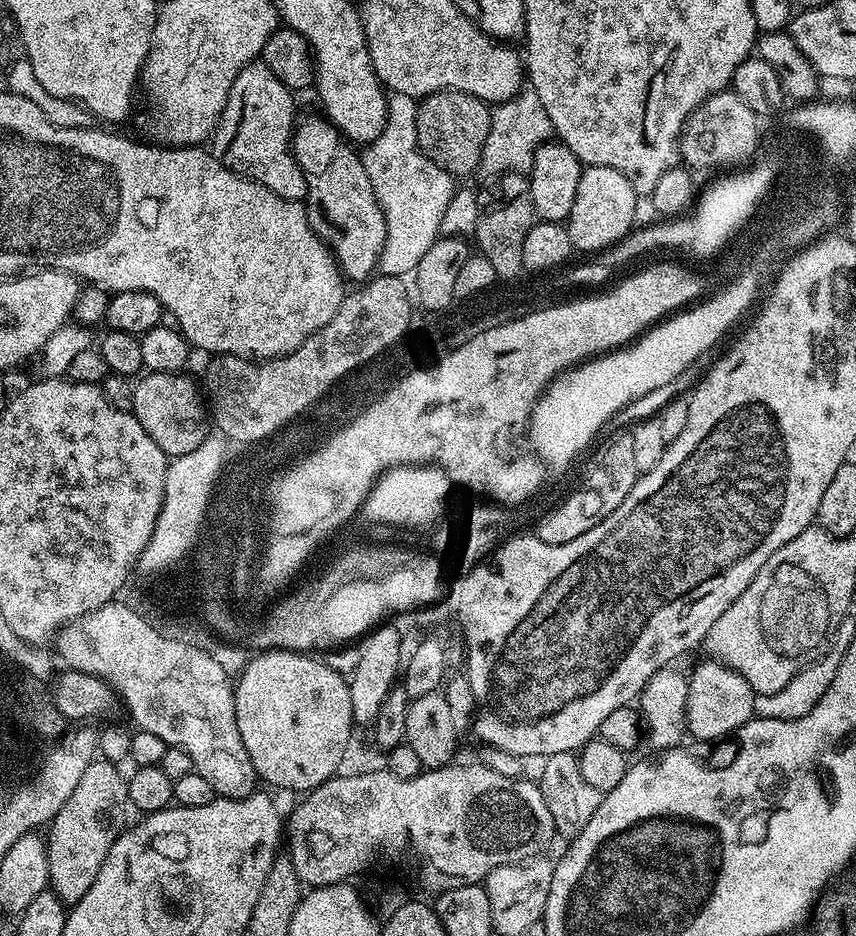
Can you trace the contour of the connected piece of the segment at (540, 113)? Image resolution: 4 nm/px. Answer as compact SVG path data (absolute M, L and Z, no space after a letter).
M521 90L514 98L503 100L492 108L492 121L486 134L480 168L488 171L492 178L503 173L527 173L532 166L533 154L541 144L549 143L552 135L552 123L542 102L538 102L538 94Z

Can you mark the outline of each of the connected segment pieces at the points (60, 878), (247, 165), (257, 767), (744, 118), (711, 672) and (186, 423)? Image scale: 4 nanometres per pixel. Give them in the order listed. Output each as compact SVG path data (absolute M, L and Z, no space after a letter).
M103 758L94 760L48 825L45 844L49 887L66 906L77 904L93 885L106 854L126 826L128 785L119 770L113 762Z
M263 62L247 64L234 78L234 86L230 86L226 106L216 124L215 132L210 137L210 148L221 164L225 164L231 172L238 172L241 176L247 176L248 179L266 186L284 200L303 201L308 195L308 183L304 171L292 154L292 115L296 112L295 106L292 105L292 96L293 93L288 87L278 82L278 78L274 78L274 74Z
M276 649L260 650L234 680L234 714L242 746L250 756L257 777L276 788L293 788L299 794L312 789L337 775L336 767L342 752L353 739L352 707L347 679L330 670L315 655L303 652L282 652Z
M731 90L719 92L703 100L686 118L680 131L681 161L692 170L697 170L696 168L722 168L718 170L724 170L728 168L727 164L734 164L730 166L743 165L757 155L755 152L756 147L760 144L760 132L762 132L762 125L756 112L750 110L750 106L746 106L746 102L742 102L742 98L738 98L736 92Z
M704 658L688 676L687 735L696 742L715 742L731 737L748 720L753 719L756 698L757 693L753 692L750 682L746 682L742 674L730 670L716 660Z
M149 371L135 381L132 390L132 415L169 458L196 450L210 434L210 418L201 389L184 375Z

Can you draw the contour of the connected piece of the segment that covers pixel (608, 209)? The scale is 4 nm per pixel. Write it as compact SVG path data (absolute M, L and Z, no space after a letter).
M610 166L585 167L580 173L578 195L574 197L574 206L570 206L570 214L566 221L573 249L577 253L597 254L611 248L612 245L617 245L632 232L637 223L636 200L638 194L626 178L626 174L610 170Z

